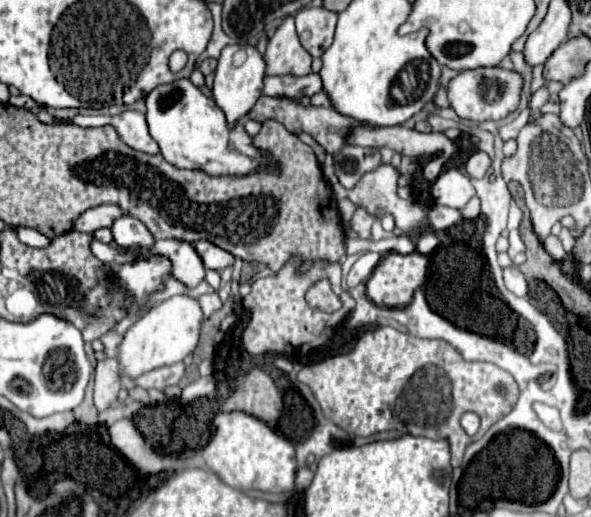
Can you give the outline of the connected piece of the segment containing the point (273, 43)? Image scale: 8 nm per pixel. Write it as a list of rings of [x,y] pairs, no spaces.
[[[285,17],[267,43],[267,75],[307,75],[311,73],[311,63],[313,57],[299,41],[293,17]]]

